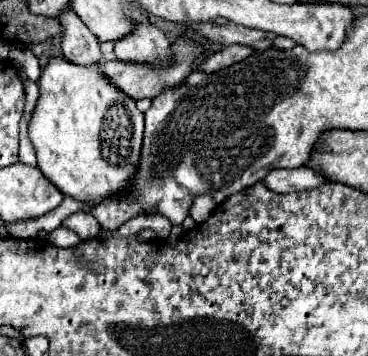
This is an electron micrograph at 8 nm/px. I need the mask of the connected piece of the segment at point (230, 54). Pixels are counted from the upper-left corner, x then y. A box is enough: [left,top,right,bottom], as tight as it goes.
[198,44,252,72]

